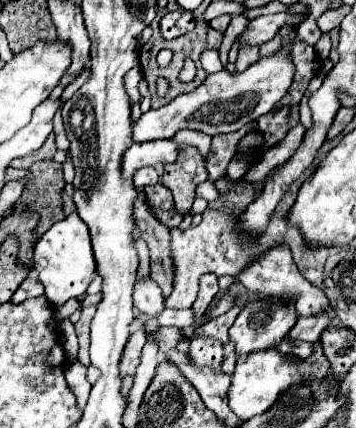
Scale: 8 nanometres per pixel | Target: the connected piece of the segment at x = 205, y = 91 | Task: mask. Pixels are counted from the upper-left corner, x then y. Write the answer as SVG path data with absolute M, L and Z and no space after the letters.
M291 43L277 49L269 57L261 57L257 63L249 65L245 71L229 73L227 69L213 73L195 91L175 97L169 105L161 109L149 109L133 123L133 141L157 141L169 139L179 129L197 129L207 135L235 133L245 125L257 121L261 115L269 113L287 95L293 83L295 67L291 63Z

